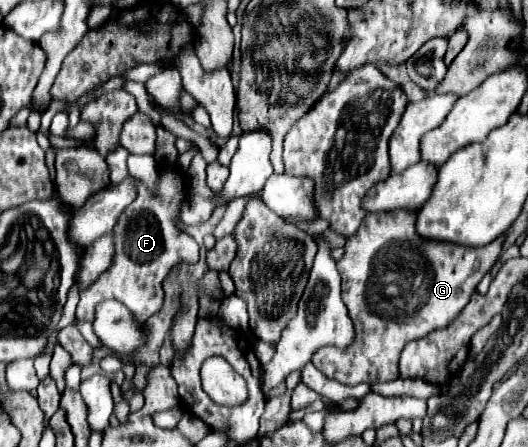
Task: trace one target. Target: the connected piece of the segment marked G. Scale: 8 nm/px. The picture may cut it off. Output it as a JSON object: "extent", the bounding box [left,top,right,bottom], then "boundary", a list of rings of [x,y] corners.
{"extent":[312,211,504,387],"boundary":[[[406,211],[368,213],[360,229],[346,239],[344,257],[336,265],[342,277],[342,301],[346,303],[356,327],[356,341],[346,351],[322,347],[312,357],[312,363],[318,371],[322,371],[330,379],[340,381],[342,385],[352,387],[358,383],[380,383],[398,379],[398,357],[404,345],[414,339],[426,337],[434,329],[450,325],[450,321],[462,311],[470,295],[476,291],[480,279],[498,261],[504,237],[486,245],[486,249],[462,249],[462,245],[424,241],[414,229],[414,217],[416,213]]]}

